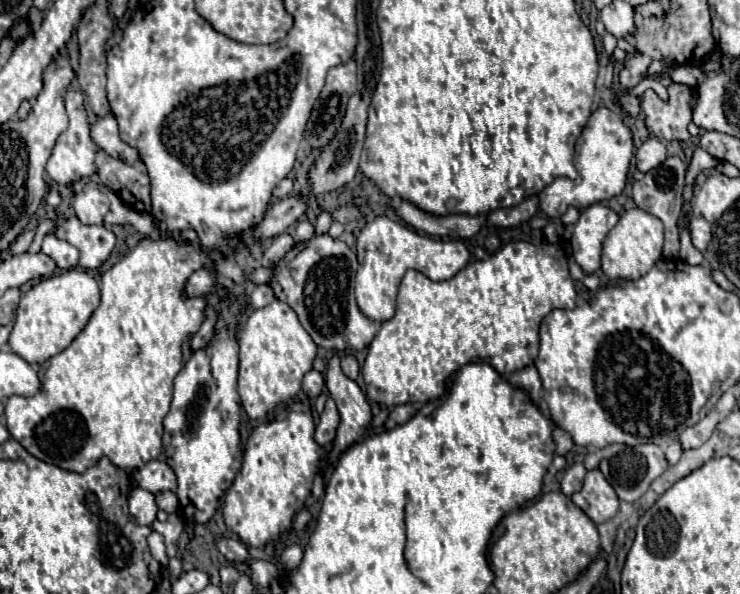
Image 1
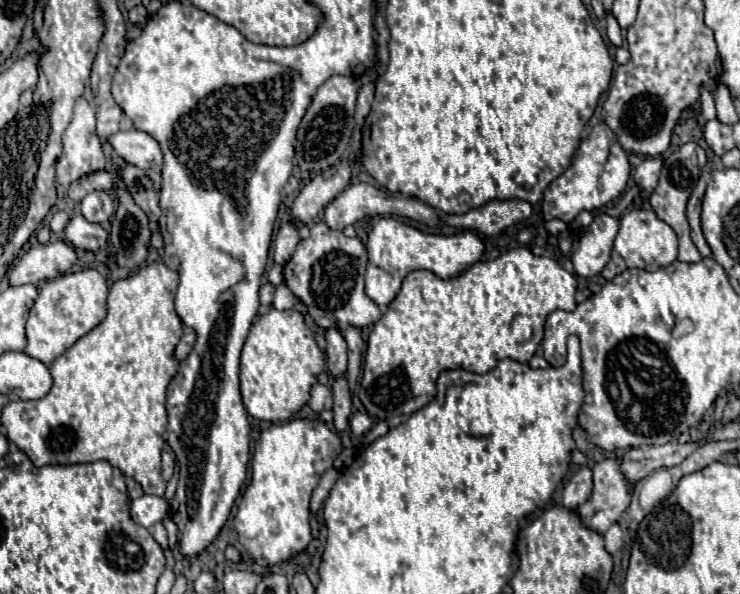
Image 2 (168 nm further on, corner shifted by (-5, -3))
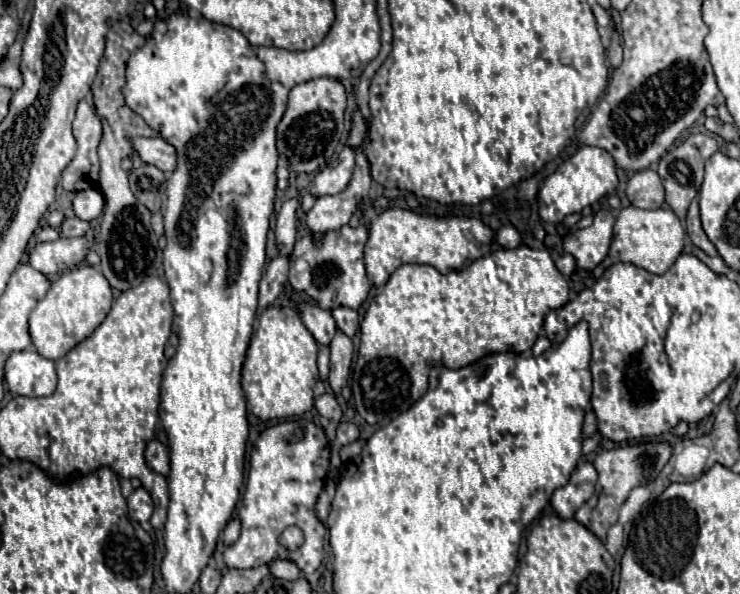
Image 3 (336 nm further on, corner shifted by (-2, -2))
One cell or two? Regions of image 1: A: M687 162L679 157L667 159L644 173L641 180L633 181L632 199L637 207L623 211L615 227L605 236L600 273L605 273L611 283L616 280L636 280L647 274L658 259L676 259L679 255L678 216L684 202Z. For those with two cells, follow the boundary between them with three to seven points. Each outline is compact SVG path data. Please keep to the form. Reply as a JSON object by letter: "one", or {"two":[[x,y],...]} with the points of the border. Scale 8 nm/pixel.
{"A":{"two":[[637,207],[653,214],[661,221],[663,225],[661,254],[663,256]]}}

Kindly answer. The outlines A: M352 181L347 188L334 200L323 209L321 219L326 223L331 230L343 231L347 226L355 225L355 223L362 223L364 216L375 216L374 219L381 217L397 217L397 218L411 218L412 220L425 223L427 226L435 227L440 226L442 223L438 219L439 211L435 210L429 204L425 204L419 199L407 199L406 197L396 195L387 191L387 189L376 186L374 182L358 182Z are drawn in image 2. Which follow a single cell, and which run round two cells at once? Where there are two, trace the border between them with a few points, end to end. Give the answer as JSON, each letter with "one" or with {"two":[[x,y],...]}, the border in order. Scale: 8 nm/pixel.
{"A":"one"}

